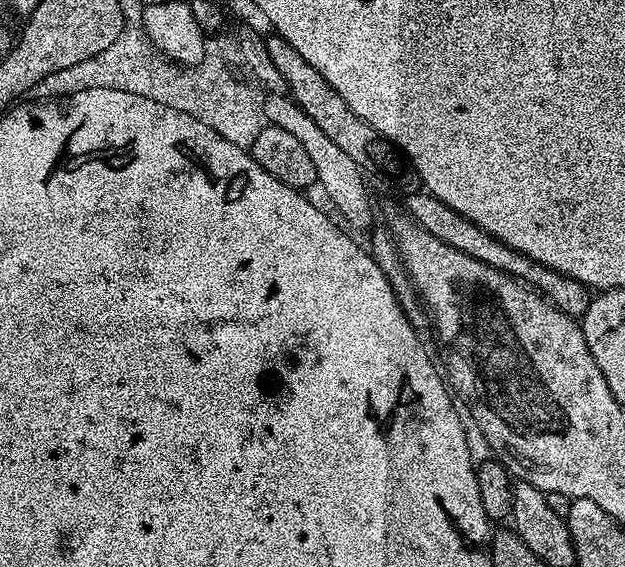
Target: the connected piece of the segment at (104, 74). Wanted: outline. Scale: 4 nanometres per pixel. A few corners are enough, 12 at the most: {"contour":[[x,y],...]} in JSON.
{"contour":[[125,30],[109,50],[53,70],[34,99],[125,90],[181,110],[250,150],[260,89],[219,56],[150,60]]}

